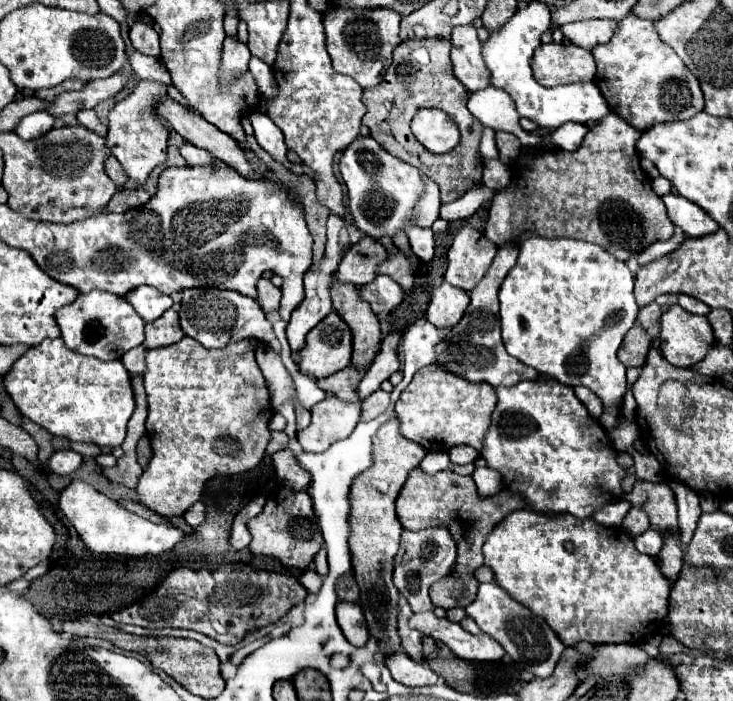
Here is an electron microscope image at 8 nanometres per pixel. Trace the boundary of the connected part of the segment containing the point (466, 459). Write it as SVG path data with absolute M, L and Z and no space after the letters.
M465 445L453 447L449 451L449 459L453 465L467 465L467 463L473 463L477 457L479 457L479 453L473 447L465 447Z

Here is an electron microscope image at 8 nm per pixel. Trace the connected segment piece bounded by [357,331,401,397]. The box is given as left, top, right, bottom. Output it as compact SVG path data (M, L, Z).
M387 331L387 335L383 337L379 355L375 357L373 365L369 367L369 371L365 373L365 377L359 383L357 393L361 397L375 393L381 387L381 383L385 379L389 379L389 375L399 369L399 355L397 355L399 339L401 339L401 333L393 333L393 331Z

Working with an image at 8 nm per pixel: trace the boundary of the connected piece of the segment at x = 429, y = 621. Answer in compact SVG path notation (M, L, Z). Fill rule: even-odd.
M433 611L413 613L409 617L409 627L445 643L457 657L467 661L499 661L505 655L505 649L493 637L471 635L459 623L437 617Z

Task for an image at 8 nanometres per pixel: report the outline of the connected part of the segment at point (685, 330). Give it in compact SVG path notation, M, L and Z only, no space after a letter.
M671 305L661 317L659 349L675 367L693 367L715 343L707 317L693 315L681 305Z

